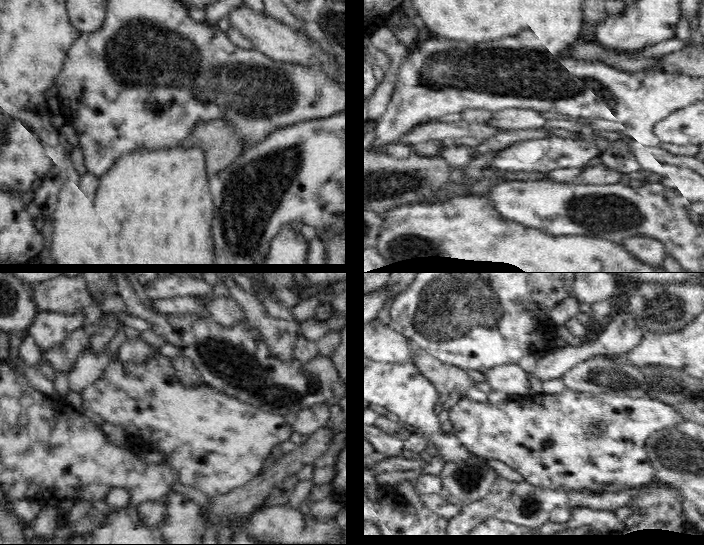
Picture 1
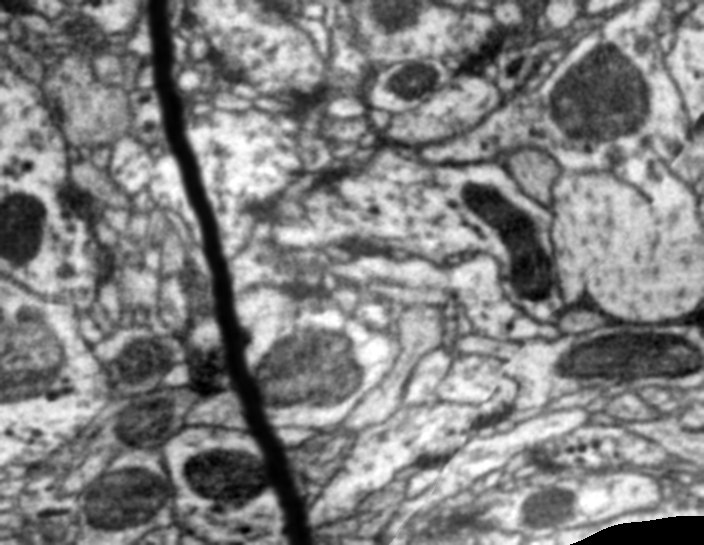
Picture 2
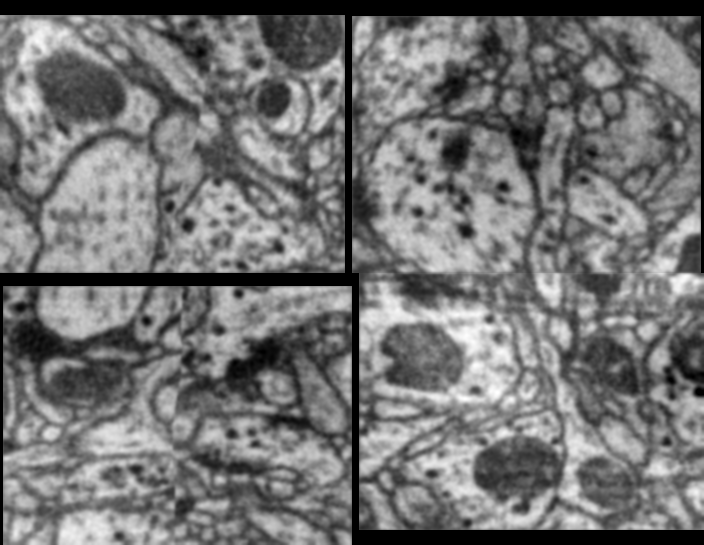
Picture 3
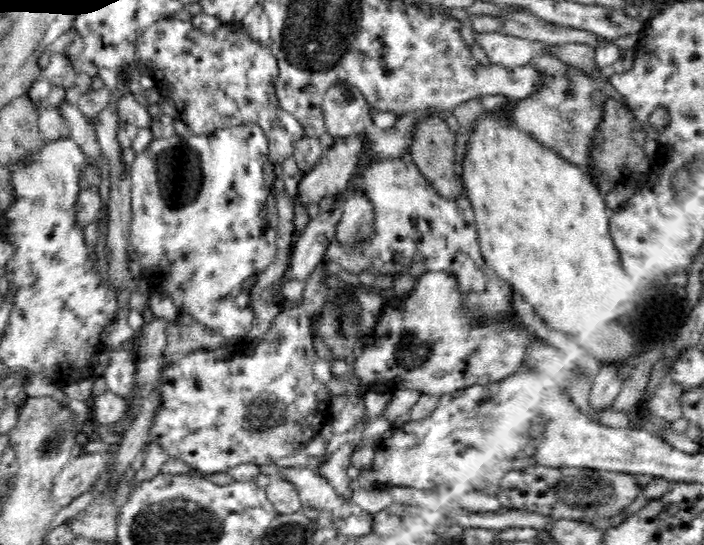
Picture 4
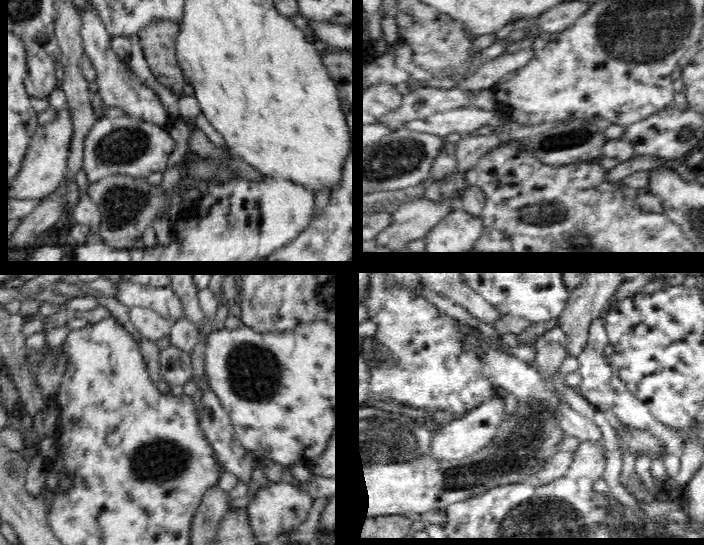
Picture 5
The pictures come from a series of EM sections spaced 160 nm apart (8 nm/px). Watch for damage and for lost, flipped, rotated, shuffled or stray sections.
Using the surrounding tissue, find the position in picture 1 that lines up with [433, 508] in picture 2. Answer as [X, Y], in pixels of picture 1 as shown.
[379, 472]

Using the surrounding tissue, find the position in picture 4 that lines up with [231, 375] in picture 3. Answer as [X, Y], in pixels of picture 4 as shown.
[429, 395]

